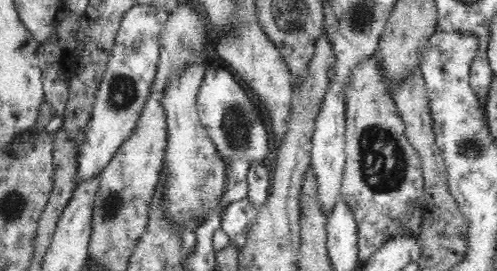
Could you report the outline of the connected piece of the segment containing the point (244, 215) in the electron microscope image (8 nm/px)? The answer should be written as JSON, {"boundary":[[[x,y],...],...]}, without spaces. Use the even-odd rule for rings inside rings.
{"boundary":[[[248,196],[233,202],[224,209],[221,216],[221,229],[229,236],[232,246],[241,249],[246,244],[257,214],[258,209]]]}

